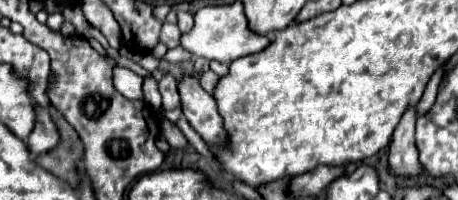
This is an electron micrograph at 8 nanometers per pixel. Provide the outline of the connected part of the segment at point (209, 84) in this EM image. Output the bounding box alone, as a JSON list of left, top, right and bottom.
[200,70,220,94]

